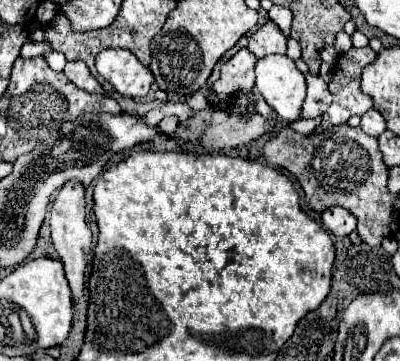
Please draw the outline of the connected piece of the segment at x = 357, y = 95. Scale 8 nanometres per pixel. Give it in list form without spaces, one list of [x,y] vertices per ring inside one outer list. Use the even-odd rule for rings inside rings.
[[[353,47],[337,59],[333,79],[329,83],[333,103],[327,109],[327,113],[323,113],[323,123],[317,127],[317,131],[333,129],[335,125],[345,123],[351,115],[363,115],[373,107],[373,99],[359,89],[359,79],[361,69],[369,65],[375,57],[377,53],[369,47],[363,49]]]

